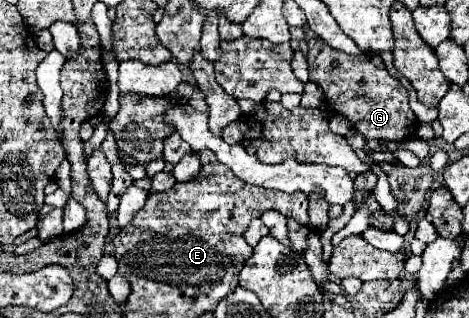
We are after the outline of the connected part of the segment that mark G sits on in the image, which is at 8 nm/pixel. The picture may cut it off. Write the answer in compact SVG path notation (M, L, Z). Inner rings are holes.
M319 37L307 41L309 53L309 81L319 85L325 93L325 103L329 107L347 117L355 131L359 131L365 139L381 139L381 141L405 141L411 139L417 129L417 117L409 107L409 93L401 83L397 83L385 69L379 55L347 55L331 49L321 43Z

